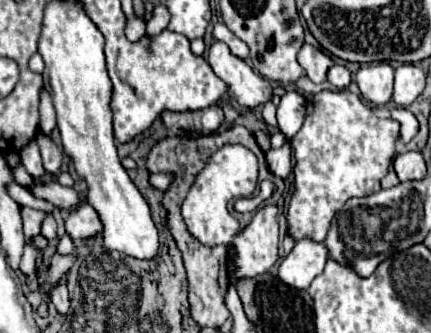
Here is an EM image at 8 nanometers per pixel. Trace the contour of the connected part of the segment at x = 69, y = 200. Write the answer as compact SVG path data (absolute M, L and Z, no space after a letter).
M54 181L38 183L34 189L30 189L30 193L34 197L40 197L40 199L46 199L46 201L54 203L58 209L68 209L68 211L82 203L80 195L72 187L64 187L64 185L54 183Z

